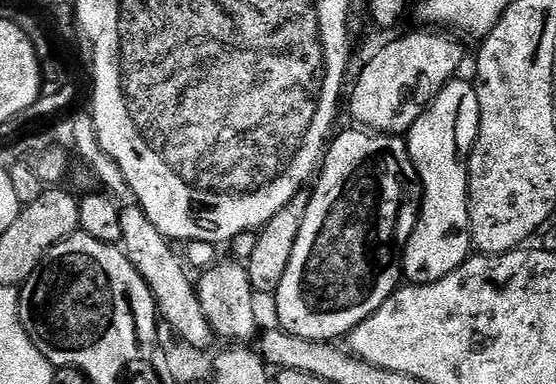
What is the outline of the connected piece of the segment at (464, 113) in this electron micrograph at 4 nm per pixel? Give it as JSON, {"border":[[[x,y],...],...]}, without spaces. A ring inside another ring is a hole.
{"border":[[[452,78],[443,85],[438,96],[421,114],[421,118],[415,120],[415,125],[406,137],[411,161],[419,175],[419,182],[423,185],[423,207],[419,209],[419,220],[415,223],[415,229],[403,250],[402,258],[404,277],[415,286],[432,284],[448,276],[450,272],[459,272],[467,260],[467,255],[473,252],[469,218],[471,206],[467,203],[467,170],[464,157],[463,160],[459,157],[459,128],[478,129],[481,106],[474,83],[470,79],[459,79]]]}

